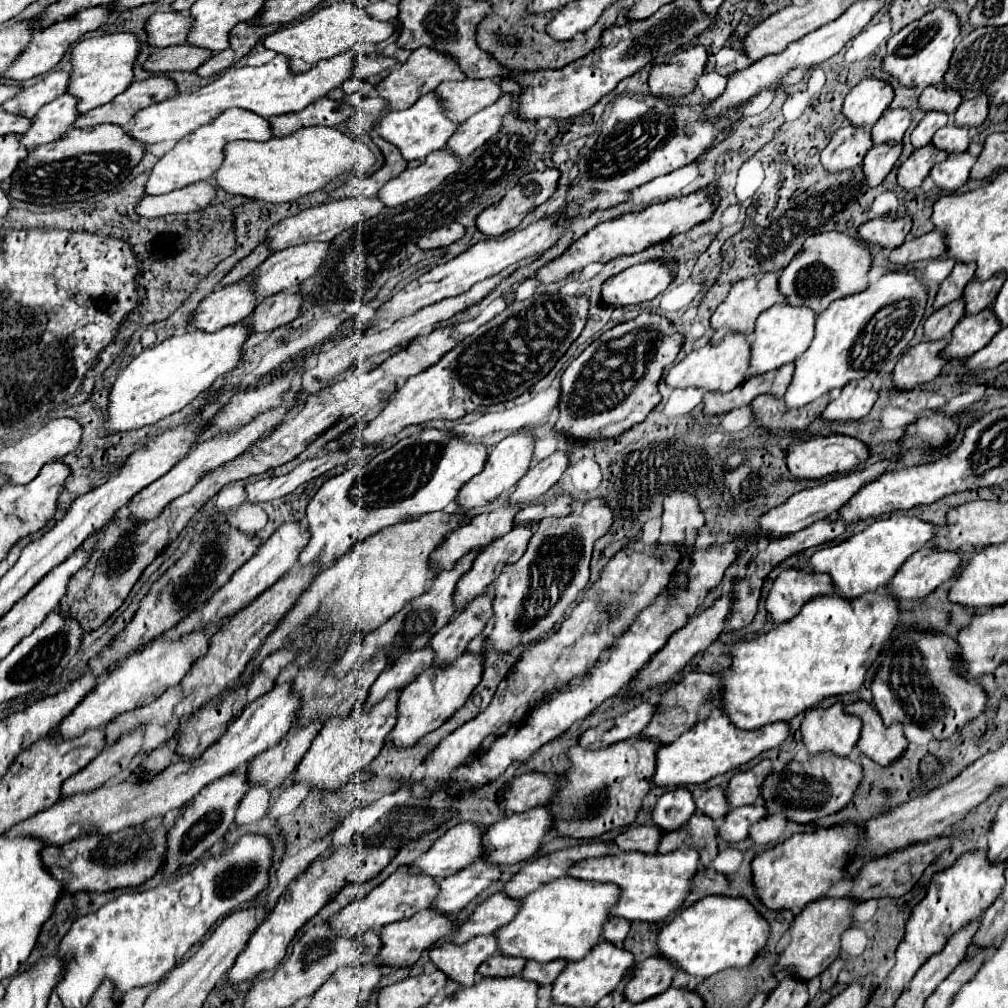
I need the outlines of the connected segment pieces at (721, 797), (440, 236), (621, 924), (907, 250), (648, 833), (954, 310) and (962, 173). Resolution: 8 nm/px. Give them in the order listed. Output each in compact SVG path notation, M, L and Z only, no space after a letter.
M711 787L695 803L697 803L699 811L703 811L705 815L709 815L717 823L721 823L721 819L725 819L725 815L731 811L729 801L725 799L725 789L723 787Z
M449 223L445 227L439 227L419 239L421 249L435 249L435 247L449 247L451 243L459 241L465 235L465 227L459 223Z
M613 917L603 927L603 939L611 941L611 943L617 943L621 947L625 937L627 937L627 933L629 933L629 929L631 929L631 921L621 919L621 917Z
M931 231L917 239L907 239L903 245L889 253L889 263L893 265L909 265L921 259L937 259L945 253L945 239L941 231Z
M633 825L625 831L621 831L615 837L615 843L623 851L643 851L643 853L655 853L661 841L661 831L657 825Z
M957 299L953 303L949 303L947 307L941 307L939 311L935 311L923 325L923 331L925 331L925 337L929 341L939 341L943 337L947 337L953 327L959 323L959 319L965 315L963 311L963 301Z
M969 151L959 153L959 155L949 155L943 163L937 163L931 169L929 177L937 189L947 191L947 193L955 193L967 183L969 171L975 161L977 161L977 157L971 155Z

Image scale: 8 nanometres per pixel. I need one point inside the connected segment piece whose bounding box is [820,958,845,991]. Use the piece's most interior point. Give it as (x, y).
(828, 978)

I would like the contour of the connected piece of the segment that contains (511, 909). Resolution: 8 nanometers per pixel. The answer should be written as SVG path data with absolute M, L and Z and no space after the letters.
M495 893L487 901L483 901L475 913L459 927L453 941L465 943L475 935L489 935L495 933L497 927L503 927L517 915L517 907L521 907L521 899L513 899L505 893Z

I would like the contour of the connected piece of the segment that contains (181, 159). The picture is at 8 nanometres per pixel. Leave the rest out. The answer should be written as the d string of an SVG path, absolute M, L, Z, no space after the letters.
M229 109L223 115L219 115L215 121L211 121L205 127L199 127L197 131L193 131L191 135L187 135L185 139L181 139L169 153L165 153L153 167L149 181L145 185L149 195L163 195L169 191L175 191L177 187L187 187L191 183L209 179L217 173L217 169L221 167L221 163L225 161L225 145L237 139L253 139L253 141L267 141L273 137L271 131L271 123L269 119L257 115L257 113L249 113L249 111L241 111L241 109Z

